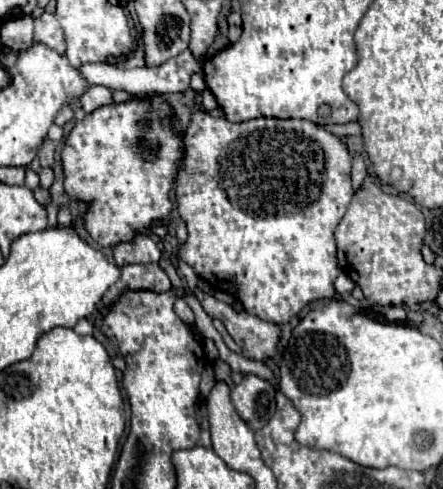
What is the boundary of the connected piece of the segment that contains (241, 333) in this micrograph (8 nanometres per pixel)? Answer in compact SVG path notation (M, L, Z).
M195 288L193 294L201 302L203 310L211 318L223 320L227 332L233 336L233 340L241 346L241 354L249 360L269 360L275 354L275 346L279 340L279 328L273 322L265 322L257 316L251 316L247 312L233 312L233 308L225 302L215 300L213 296L205 294L201 288Z

